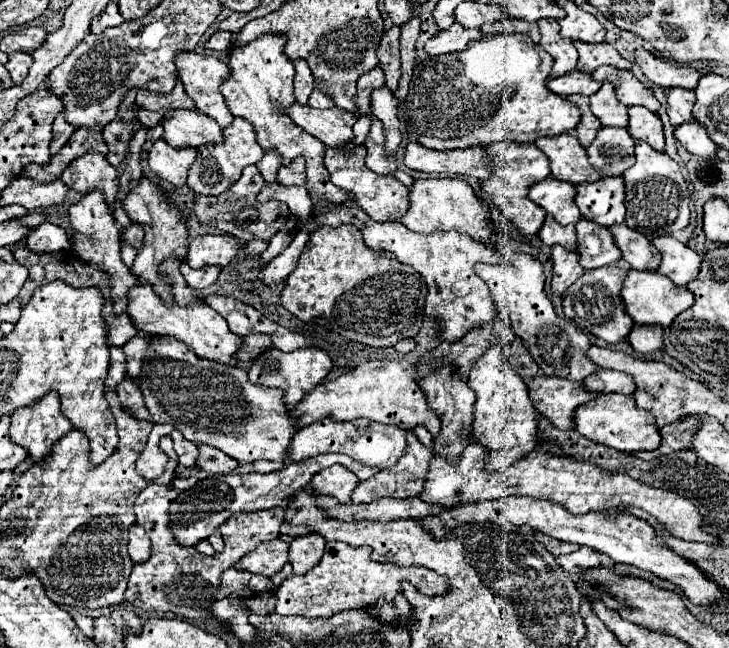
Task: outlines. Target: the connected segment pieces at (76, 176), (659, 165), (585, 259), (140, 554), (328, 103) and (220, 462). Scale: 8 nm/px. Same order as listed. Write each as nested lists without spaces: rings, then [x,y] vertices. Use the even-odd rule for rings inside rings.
[[[84,154],[82,158],[76,158],[62,174],[60,178],[70,190],[76,190],[78,194],[88,194],[94,190],[100,190],[106,196],[106,204],[114,212],[116,208],[116,196],[118,196],[118,170],[108,164],[108,160],[102,154]]]
[[[636,142],[636,162],[632,168],[624,172],[626,182],[626,224],[648,238],[672,234],[676,230],[684,230],[690,222],[690,196],[688,184],[680,172],[680,166],[666,154],[650,148],[646,142]]]
[[[582,218],[576,224],[576,234],[578,234],[580,264],[586,270],[608,266],[622,258],[618,254],[618,246],[614,246],[614,238],[610,238],[610,230],[606,226],[598,226],[598,224]]]
[[[134,524],[130,526],[130,542],[128,542],[128,554],[134,564],[144,562],[150,558],[150,540],[142,526]]]
[[[314,90],[312,96],[310,96],[310,100],[308,100],[308,104],[310,104],[312,108],[332,108],[332,106],[334,106],[332,98],[328,98],[322,90]]]
[[[200,446],[198,448],[198,460],[196,460],[196,466],[206,470],[206,472],[212,472],[212,474],[230,474],[238,462],[234,462],[230,456],[222,454],[222,450],[218,448],[212,448],[212,446]]]

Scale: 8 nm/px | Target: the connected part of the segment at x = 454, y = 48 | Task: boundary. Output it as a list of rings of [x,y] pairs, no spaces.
[[[454,22],[448,30],[438,32],[432,36],[426,44],[424,50],[428,56],[440,56],[440,54],[450,54],[450,52],[462,52],[470,42],[476,42],[482,38],[482,32],[478,28],[474,30],[464,30],[458,22]]]

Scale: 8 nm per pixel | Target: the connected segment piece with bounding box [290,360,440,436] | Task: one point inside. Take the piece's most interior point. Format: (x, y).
(383, 391)

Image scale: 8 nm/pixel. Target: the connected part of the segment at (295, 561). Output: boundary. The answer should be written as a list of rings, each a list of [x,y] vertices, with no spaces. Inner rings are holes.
[[[308,534],[300,536],[290,542],[290,564],[294,568],[294,574],[306,574],[310,572],[324,554],[326,540],[320,534]]]

